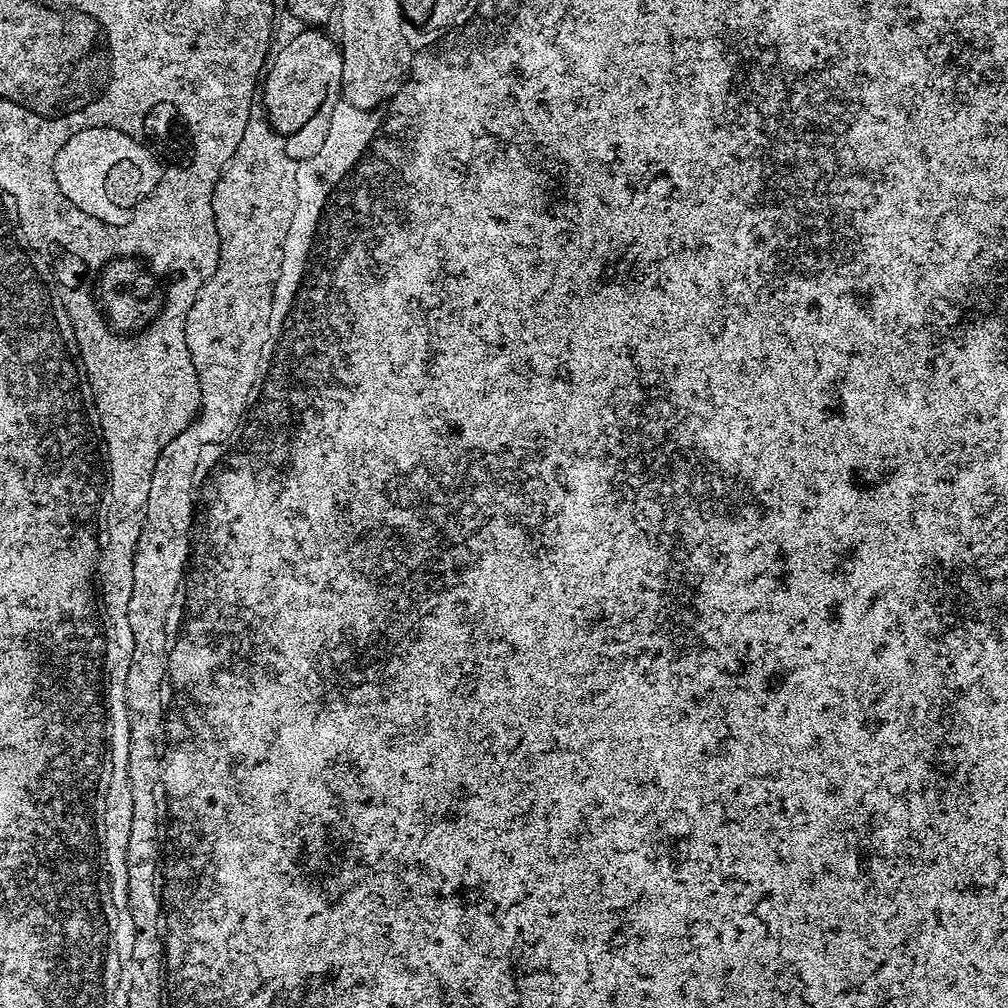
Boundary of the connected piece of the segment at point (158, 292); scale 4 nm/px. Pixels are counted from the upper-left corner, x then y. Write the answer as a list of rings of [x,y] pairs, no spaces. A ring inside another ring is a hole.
[[[116,252],[100,268],[92,268],[92,276],[88,276],[88,300],[92,300],[92,308],[96,308],[96,316],[100,316],[108,336],[116,336],[116,340],[140,340],[168,312],[172,276],[156,268],[156,256],[160,252]]]

